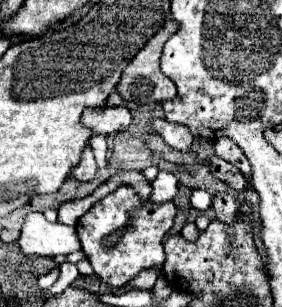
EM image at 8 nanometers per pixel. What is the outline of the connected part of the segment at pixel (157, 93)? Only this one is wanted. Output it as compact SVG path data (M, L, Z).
M166 20L166 24L148 40L148 44L134 56L134 60L128 64L128 68L124 70L124 76L120 78L120 84L116 86L118 94L132 106L144 106L144 104L154 104L154 102L164 102L164 100L172 100L176 96L176 86L172 84L172 80L168 80L168 76L162 74L160 70L160 58L162 58L162 48L166 44L166 40L178 32L178 22L176 20Z

